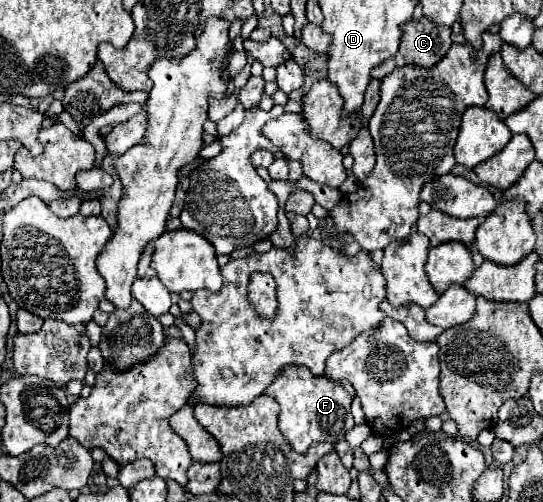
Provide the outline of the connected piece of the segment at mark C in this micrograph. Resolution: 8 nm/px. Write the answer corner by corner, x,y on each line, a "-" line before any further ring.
421,17
419,21
409,21
403,27
403,37
397,55
377,65
373,69
373,77
383,79
405,65
429,69
447,55
451,45
451,27
435,25
427,17

